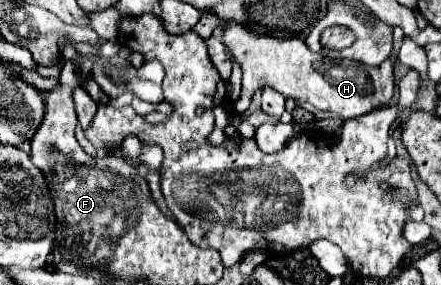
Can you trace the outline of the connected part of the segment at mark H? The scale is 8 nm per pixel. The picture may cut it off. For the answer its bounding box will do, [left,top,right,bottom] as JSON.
[221,21,399,119]

